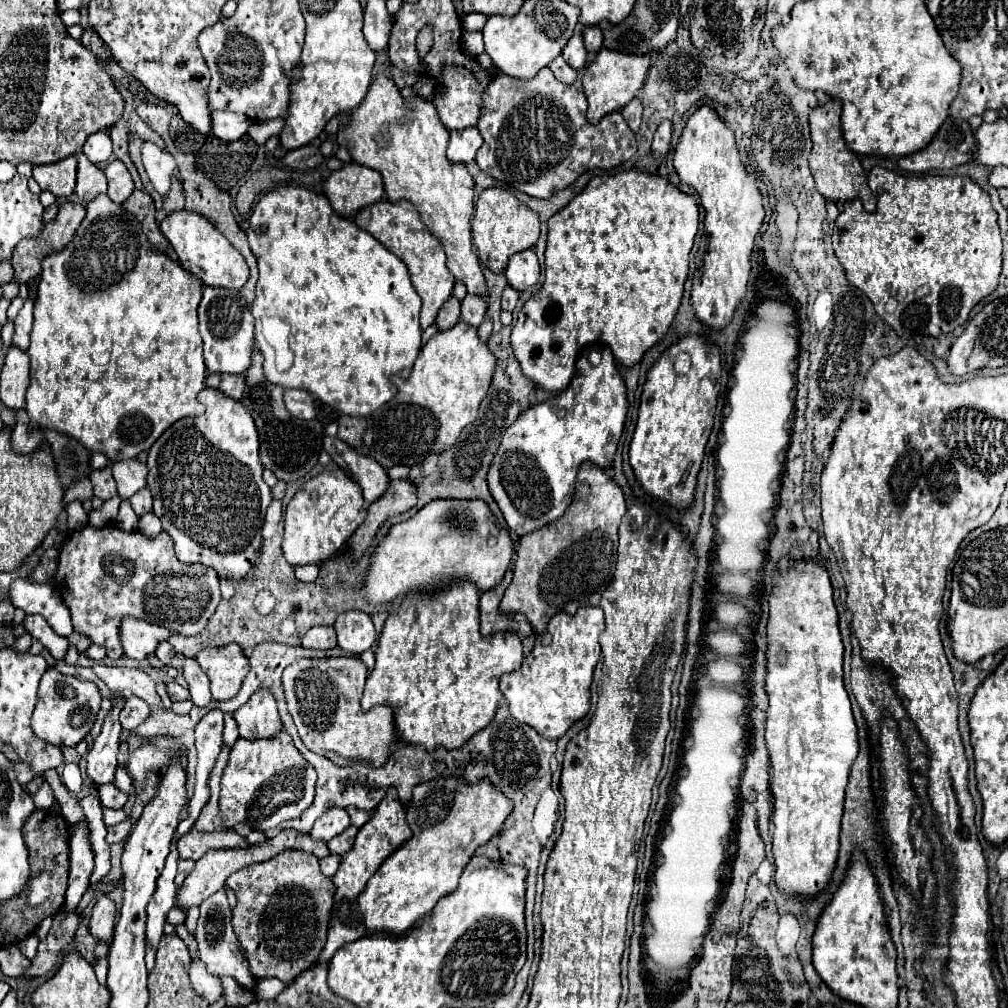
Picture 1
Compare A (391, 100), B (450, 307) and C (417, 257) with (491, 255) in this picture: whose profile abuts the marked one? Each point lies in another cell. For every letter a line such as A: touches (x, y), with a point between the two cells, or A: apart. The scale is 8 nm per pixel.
A: touches (471, 234)
B: apart
C: apart

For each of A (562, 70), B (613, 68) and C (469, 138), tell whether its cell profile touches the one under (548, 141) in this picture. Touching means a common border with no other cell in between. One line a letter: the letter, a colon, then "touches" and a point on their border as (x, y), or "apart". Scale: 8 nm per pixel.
A: touches (558, 79)
B: touches (587, 106)
C: touches (482, 140)

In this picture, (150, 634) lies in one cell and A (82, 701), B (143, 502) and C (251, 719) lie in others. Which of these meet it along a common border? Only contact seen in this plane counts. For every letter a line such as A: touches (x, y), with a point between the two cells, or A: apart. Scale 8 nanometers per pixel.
A: apart
B: apart
C: apart

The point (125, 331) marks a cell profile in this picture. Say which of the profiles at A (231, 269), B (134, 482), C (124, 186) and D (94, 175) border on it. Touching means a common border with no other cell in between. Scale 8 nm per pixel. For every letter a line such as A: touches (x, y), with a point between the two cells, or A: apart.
A: touches (188, 270)
B: touches (123, 459)
C: touches (112, 200)
D: touches (94, 197)

